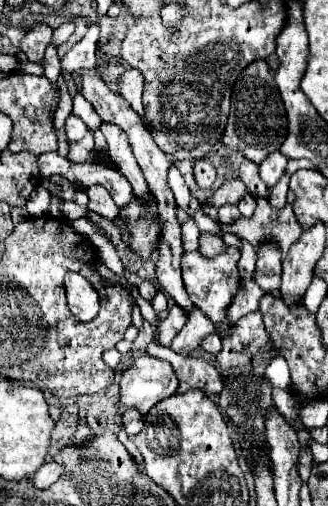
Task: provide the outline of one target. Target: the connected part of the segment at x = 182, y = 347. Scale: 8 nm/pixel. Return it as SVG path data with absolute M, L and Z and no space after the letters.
M193 306L191 310L193 314L189 314L189 322L183 326L183 330L173 338L171 348L179 354L189 354L195 348L199 348L201 340L209 334L213 334L213 322L201 314L201 310L197 310L197 306Z

